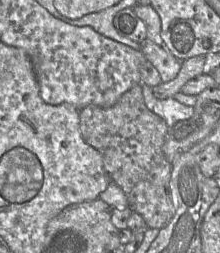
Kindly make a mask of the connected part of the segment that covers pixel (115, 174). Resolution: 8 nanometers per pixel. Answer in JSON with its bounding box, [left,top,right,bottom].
[79,84,176,229]

